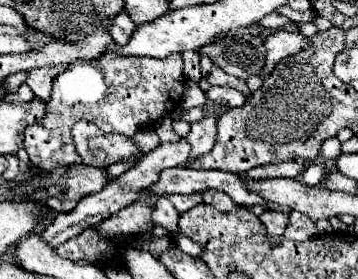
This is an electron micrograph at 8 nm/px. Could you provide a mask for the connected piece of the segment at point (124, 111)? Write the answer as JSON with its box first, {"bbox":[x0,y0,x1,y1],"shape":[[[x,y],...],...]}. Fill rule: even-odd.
{"bbox":[25,54,185,170],"shape":[[[103,54],[97,60],[75,60],[69,64],[71,68],[59,74],[53,82],[53,92],[49,102],[45,102],[47,110],[45,116],[25,128],[25,150],[29,154],[29,160],[39,170],[49,170],[55,164],[79,164],[81,156],[73,152],[73,138],[71,128],[81,118],[91,118],[101,130],[105,132],[117,132],[125,136],[133,136],[137,130],[155,124],[161,116],[169,114],[173,108],[179,106],[183,90],[185,90],[185,78],[183,78],[183,60],[181,54],[171,54],[163,60],[157,58],[119,58],[117,54]]]}

